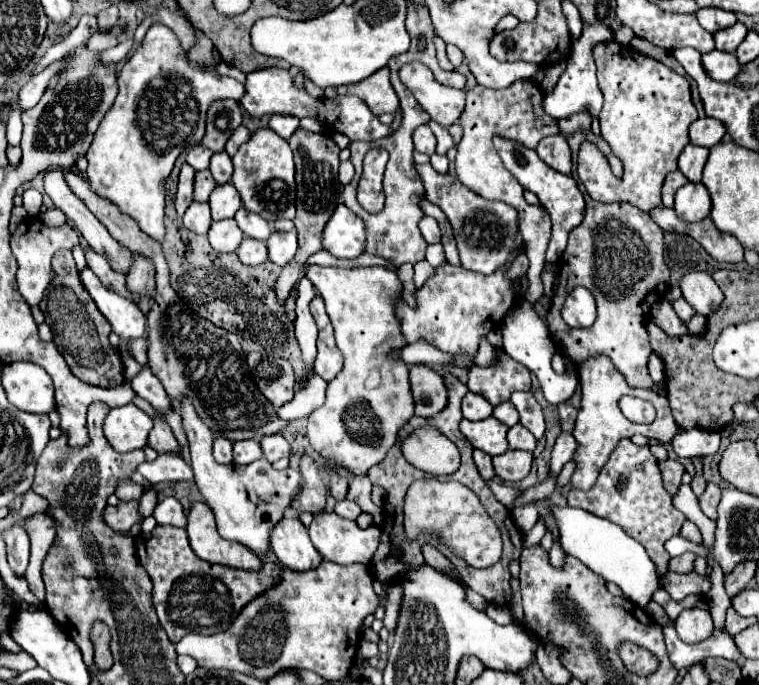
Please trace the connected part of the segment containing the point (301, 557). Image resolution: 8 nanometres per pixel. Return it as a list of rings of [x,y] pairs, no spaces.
[[[284,517],[272,531],[272,551],[278,561],[292,571],[316,569],[322,559],[308,537],[308,529],[298,517]]]

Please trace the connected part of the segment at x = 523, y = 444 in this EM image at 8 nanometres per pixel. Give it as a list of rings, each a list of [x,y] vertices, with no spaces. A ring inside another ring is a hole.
[[[520,423],[508,429],[508,443],[510,443],[510,449],[524,449],[530,453],[536,449],[534,435],[526,427],[522,427]]]

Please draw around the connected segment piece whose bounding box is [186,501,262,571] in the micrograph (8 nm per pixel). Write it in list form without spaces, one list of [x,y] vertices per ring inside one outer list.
[[[192,503],[186,531],[192,549],[200,559],[232,569],[262,571],[262,561],[258,559],[258,555],[252,555],[252,551],[248,551],[246,547],[240,547],[240,543],[228,543],[226,539],[220,539],[212,509],[206,503]]]

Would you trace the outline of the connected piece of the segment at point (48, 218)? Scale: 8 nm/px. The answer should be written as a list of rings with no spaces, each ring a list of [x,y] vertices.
[[[50,209],[40,215],[40,219],[44,221],[48,227],[59,227],[66,222],[65,215],[58,209]]]

